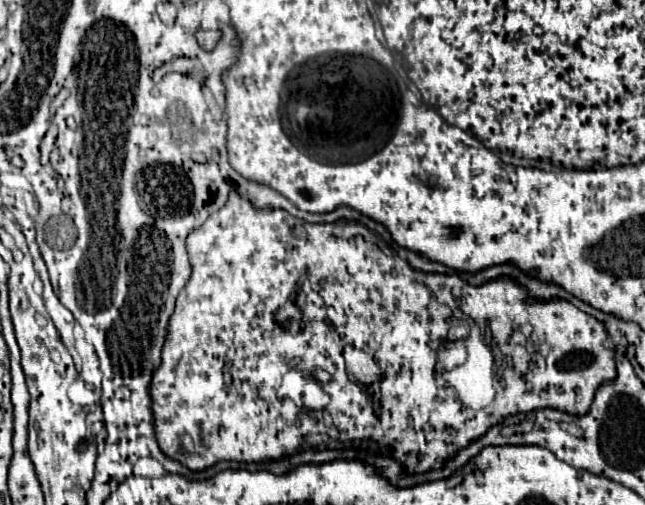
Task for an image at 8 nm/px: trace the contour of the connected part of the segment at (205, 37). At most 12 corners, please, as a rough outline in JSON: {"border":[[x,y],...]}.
{"border":[[197,31],[203,49],[215,47],[219,31]]}

